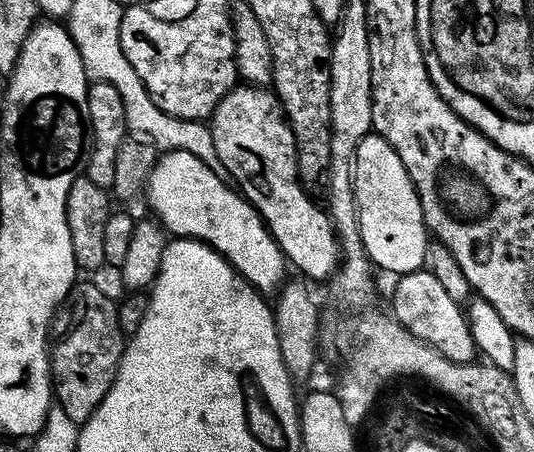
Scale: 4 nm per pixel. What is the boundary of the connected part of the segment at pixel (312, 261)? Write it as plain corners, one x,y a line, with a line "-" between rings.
237,84
218,103
210,118
210,128
214,139
214,151
222,159
222,167
230,171
232,181
244,200
256,208
264,224
268,226
275,248
284,252
287,264
292,265
305,278
313,277
320,281
331,278
336,272
340,260
340,246
336,240
336,230
332,228
332,219
323,208
311,201
309,190
300,184
296,166
296,136
288,125
284,109
276,98
275,92
259,85

